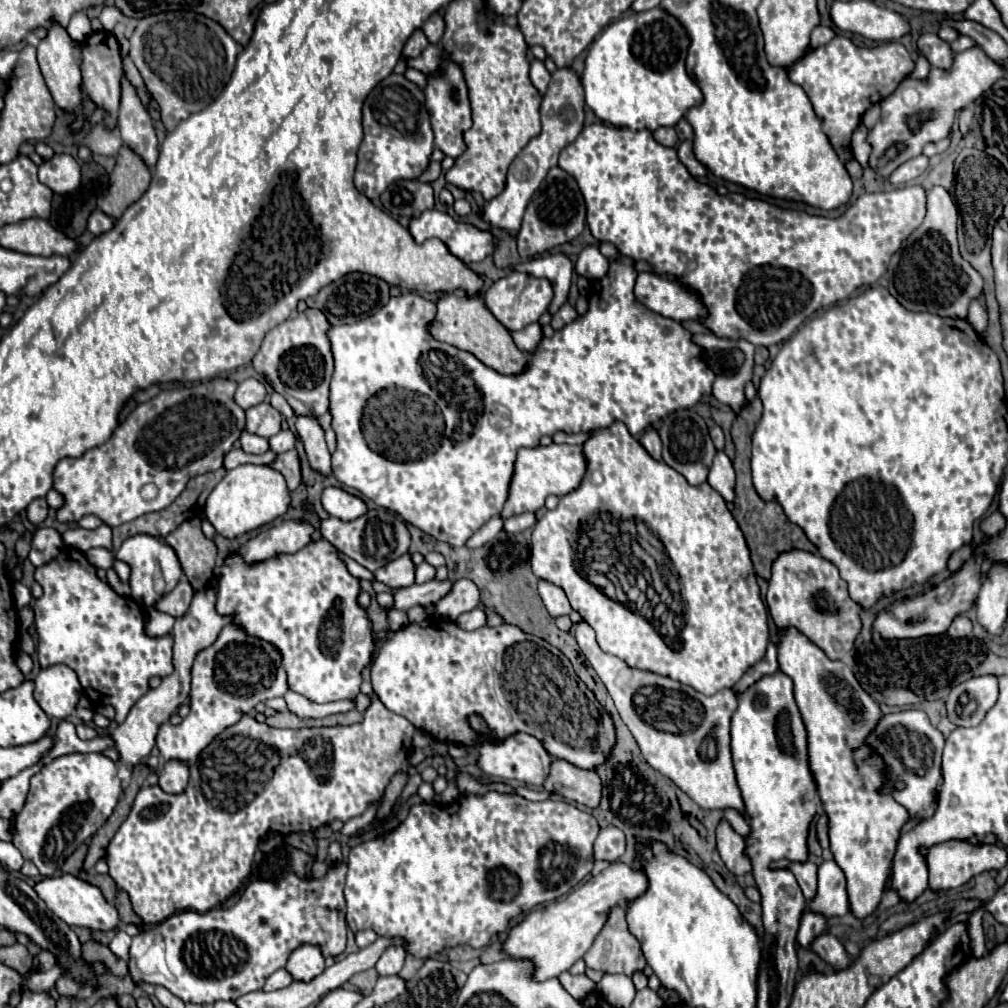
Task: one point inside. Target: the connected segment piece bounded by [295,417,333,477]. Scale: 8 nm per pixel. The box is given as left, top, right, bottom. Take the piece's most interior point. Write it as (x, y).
(308, 429)

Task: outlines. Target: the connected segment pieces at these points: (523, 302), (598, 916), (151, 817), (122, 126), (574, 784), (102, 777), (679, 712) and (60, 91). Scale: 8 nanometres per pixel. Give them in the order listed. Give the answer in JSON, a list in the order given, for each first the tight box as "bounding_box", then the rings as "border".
[{"bounding_box":[485,271,553,331],"border":[[[511,271],[507,277],[499,279],[485,291],[485,303],[487,303],[489,311],[509,331],[517,331],[517,329],[527,327],[529,323],[539,321],[539,317],[549,309],[551,297],[553,297],[553,285],[547,279],[531,277],[529,273],[521,273],[521,271]]]},{"bounding_box":[501,863,647,981],"border":[[[611,863],[599,875],[591,877],[585,884],[571,890],[567,896],[525,915],[519,923],[515,923],[509,929],[501,945],[501,951],[513,959],[531,961],[535,967],[533,971],[535,981],[557,977],[587,953],[587,949],[593,945],[593,939],[603,929],[611,907],[613,905],[625,907],[629,901],[643,895],[645,889],[647,877],[643,871],[635,871],[625,863]]]},{"bounding_box":[105,693,415,925],"border":[[[375,693],[369,695],[371,705],[365,709],[363,713],[363,721],[349,725],[349,727],[319,727],[319,729],[273,729],[265,723],[257,723],[253,717],[243,715],[239,723],[227,727],[223,733],[219,733],[219,737],[215,737],[215,741],[211,741],[211,745],[205,747],[205,751],[197,757],[197,761],[191,765],[191,777],[187,783],[187,789],[179,795],[173,793],[163,793],[163,789],[159,789],[159,785],[145,785],[139,789],[135,803],[131,807],[131,813],[127,815],[127,819],[123,821],[123,825],[117,829],[115,837],[111,839],[111,843],[107,845],[105,851],[105,863],[109,867],[109,877],[117,883],[117,889],[125,891],[131,899],[133,911],[141,917],[143,925],[157,925],[161,921],[165,921],[167,917],[171,917],[177,911],[189,909],[189,911],[197,911],[197,913],[207,913],[215,907],[219,907],[221,901],[225,901],[229,895],[233,895],[247,880],[251,872],[251,863],[253,863],[253,855],[257,851],[257,843],[259,839],[275,829],[279,833],[293,833],[293,831],[315,831],[321,825],[329,825],[333,819],[341,819],[347,821],[351,817],[363,815],[367,811],[367,807],[377,801],[385,787],[389,785],[391,777],[399,771],[407,773],[407,775],[415,775],[415,767],[409,763],[409,751],[411,751],[411,739],[415,733],[415,727],[401,715],[391,713],[377,697]]]},{"bounding_box":[119,75,157,167],"border":[[[123,75],[121,81],[121,107],[119,107],[119,131],[127,147],[131,147],[143,161],[153,167],[157,161],[157,137],[147,109],[143,107],[135,87]]]},{"bounding_box":[543,757,601,807],"border":[[[551,757],[551,769],[543,789],[555,793],[565,801],[583,803],[587,807],[597,807],[601,799],[601,781],[593,769],[579,769],[569,761]]]},{"bounding_box":[13,753,123,875],"border":[[[69,753],[51,759],[31,777],[25,807],[15,815],[13,845],[33,861],[41,875],[53,875],[63,861],[85,843],[111,815],[123,791],[117,765],[103,753]]]},{"bounding_box":[575,621,743,813],"border":[[[585,621],[577,625],[575,637],[583,655],[607,687],[645,761],[669,777],[703,809],[735,807],[743,813],[743,799],[735,783],[729,747],[729,725],[739,703],[737,693],[733,689],[723,689],[707,697],[695,689],[691,691],[679,681],[659,677],[657,673],[647,673],[643,669],[631,669],[623,659],[599,649],[595,631]]]},{"bounding_box":[37,25,83,131],"border":[[[51,25],[51,29],[49,29],[49,33],[47,33],[47,37],[39,43],[39,47],[37,47],[37,61],[39,61],[39,67],[41,67],[41,73],[43,73],[43,77],[45,77],[45,83],[47,83],[47,87],[49,87],[49,91],[51,91],[51,95],[53,95],[53,101],[59,105],[59,107],[63,107],[63,109],[67,109],[67,111],[71,111],[71,113],[75,113],[75,123],[73,123],[73,129],[77,131],[77,129],[81,129],[81,125],[83,125],[83,113],[81,113],[81,91],[83,91],[83,81],[81,81],[81,71],[79,71],[79,65],[77,65],[77,61],[75,61],[75,55],[77,55],[77,47],[75,47],[75,41],[67,35],[67,31],[63,29],[63,27],[59,27],[59,25]]]}]

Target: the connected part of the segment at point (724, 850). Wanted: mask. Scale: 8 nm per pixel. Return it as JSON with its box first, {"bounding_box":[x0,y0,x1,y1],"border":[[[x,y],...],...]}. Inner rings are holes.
{"bounding_box":[715,819,751,875],"border":[[[727,819],[719,821],[715,835],[717,835],[717,851],[719,851],[725,867],[733,875],[749,873],[751,865],[749,865],[749,859],[743,855],[745,841],[743,841],[743,837],[739,837],[739,833],[735,833],[735,829],[731,829],[731,825],[727,825]]]}

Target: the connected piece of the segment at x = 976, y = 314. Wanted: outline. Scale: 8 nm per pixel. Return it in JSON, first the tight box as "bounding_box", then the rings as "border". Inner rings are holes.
{"bounding_box":[967,299,987,333],"border":[[[977,299],[971,301],[967,321],[973,325],[973,329],[975,329],[977,333],[985,333],[985,329],[987,329],[987,313],[985,313],[985,309],[981,307],[981,303],[979,303]]]}

